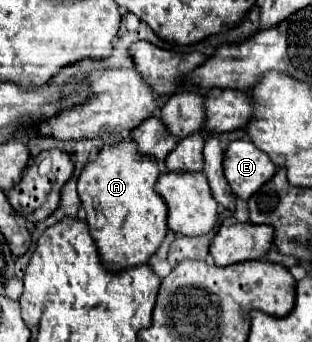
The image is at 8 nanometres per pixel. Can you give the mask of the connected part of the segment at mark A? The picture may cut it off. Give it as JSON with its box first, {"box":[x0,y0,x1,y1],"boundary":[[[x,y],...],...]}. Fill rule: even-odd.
{"box":[79,138,167,270],"boundary":[[[125,138],[105,144],[93,162],[87,162],[79,176],[79,198],[87,212],[91,236],[99,248],[103,264],[123,270],[147,264],[167,234],[167,204],[155,192],[163,166],[137,150],[135,140]],[[99,214],[103,224],[97,224]]]}

